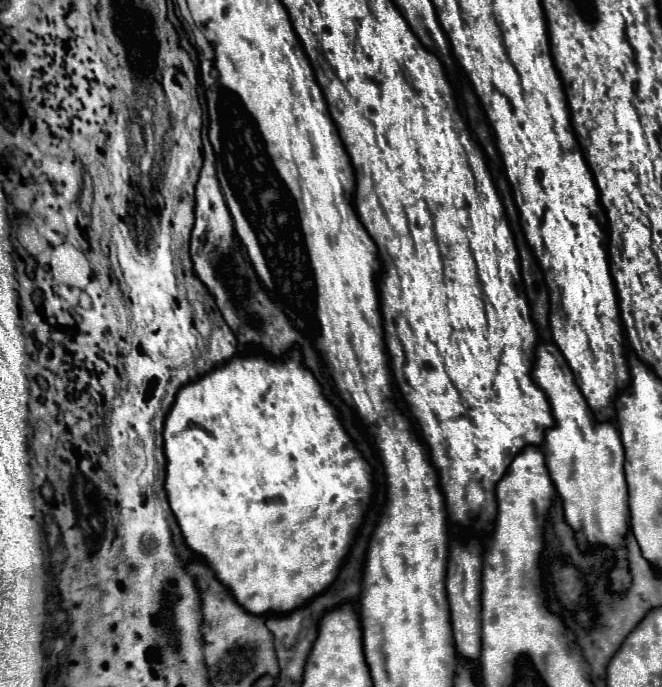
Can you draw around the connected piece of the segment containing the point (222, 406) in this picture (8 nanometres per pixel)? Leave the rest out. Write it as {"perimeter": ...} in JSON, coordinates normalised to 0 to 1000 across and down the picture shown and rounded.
{"perimeter":[[[444,507],[429,524],[402,524],[393,518],[381,521],[353,518],[338,533],[323,536],[302,553],[281,559],[266,574],[266,585],[248,614],[248,661],[251,661],[248,710],[281,792],[287,795],[287,801],[302,806],[314,818],[314,824],[320,824],[320,830],[326,830],[326,841],[332,841],[332,847],[338,847],[338,853],[350,859],[350,868],[356,870],[356,876],[363,876],[363,882],[369,882],[369,888],[393,897],[441,891],[447,888],[447,882],[456,882],[459,876],[465,876],[505,847],[511,827],[559,734],[562,681],[538,655],[532,638],[520,629],[508,597],[486,576],[486,565],[471,547],[471,541],[456,533],[450,507]]]}

